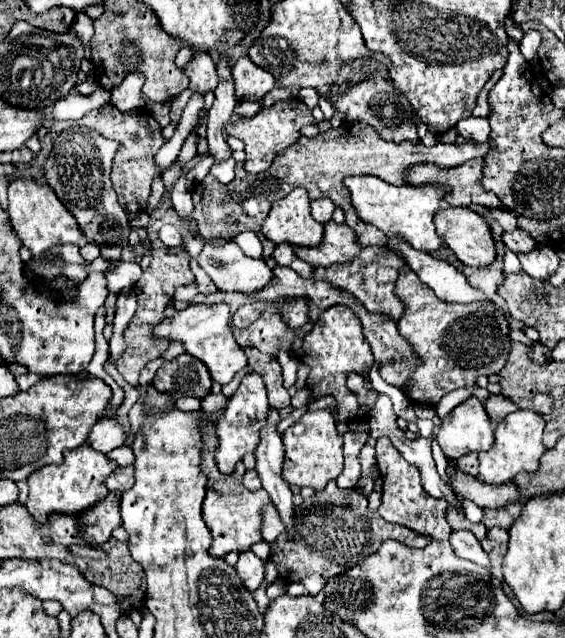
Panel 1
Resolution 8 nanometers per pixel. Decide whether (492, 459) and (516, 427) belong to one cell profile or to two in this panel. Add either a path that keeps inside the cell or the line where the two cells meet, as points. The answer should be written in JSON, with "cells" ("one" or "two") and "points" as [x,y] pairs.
{"cells":"one","points":[[515,440]]}

